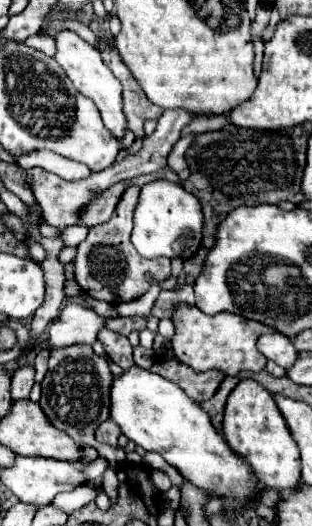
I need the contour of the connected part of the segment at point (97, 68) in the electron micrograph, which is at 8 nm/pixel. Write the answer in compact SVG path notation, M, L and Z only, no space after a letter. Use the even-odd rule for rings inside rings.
M60 30L56 36L54 36L54 42L56 42L56 54L54 54L54 60L58 62L58 66L62 66L68 74L68 78L72 80L72 84L76 86L76 90L80 94L84 94L86 98L90 98L98 110L100 110L100 116L106 124L106 128L116 136L120 138L122 136L122 130L128 128L126 124L126 118L124 118L124 112L122 112L122 86L120 86L120 80L112 74L112 70L102 62L102 56L100 52L90 46L86 40L82 40L76 32L70 32L70 30Z

